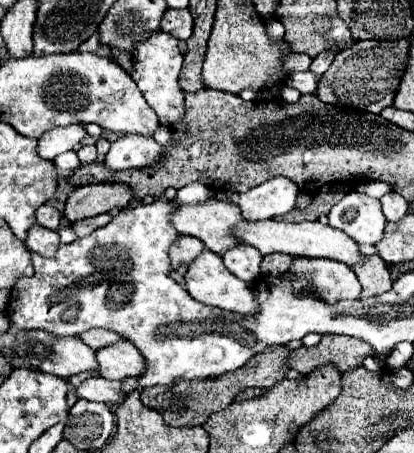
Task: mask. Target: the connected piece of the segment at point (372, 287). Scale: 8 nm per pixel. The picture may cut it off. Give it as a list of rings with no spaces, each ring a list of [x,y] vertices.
[[[367,256],[365,264],[359,264],[357,268],[353,268],[353,272],[357,274],[363,292],[361,298],[371,298],[377,294],[383,294],[387,290],[391,290],[393,282],[391,282],[391,272],[387,270],[385,262],[379,256]]]

